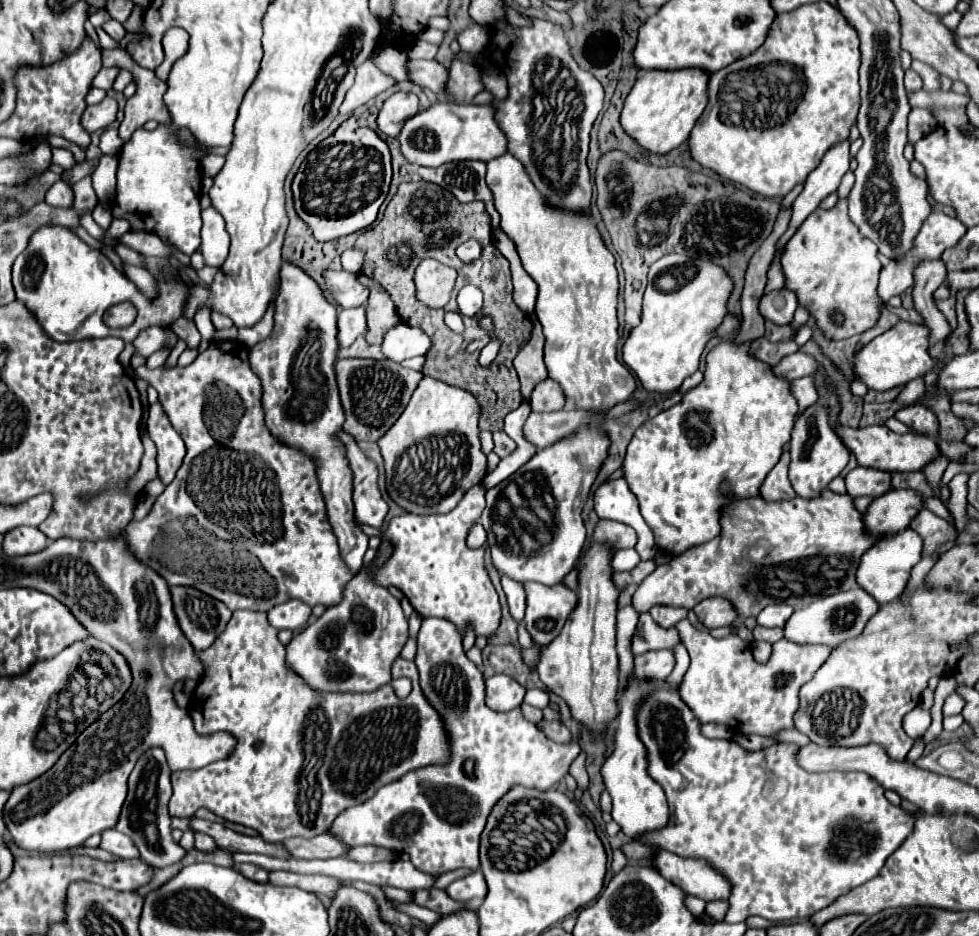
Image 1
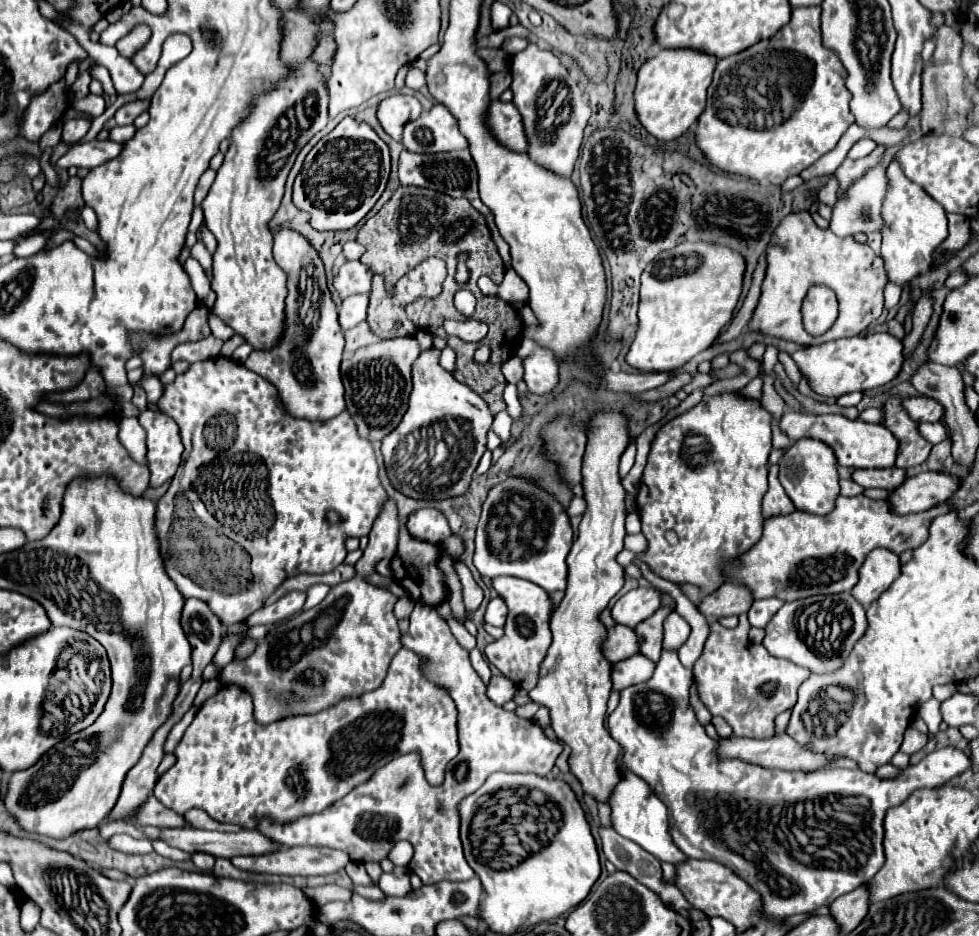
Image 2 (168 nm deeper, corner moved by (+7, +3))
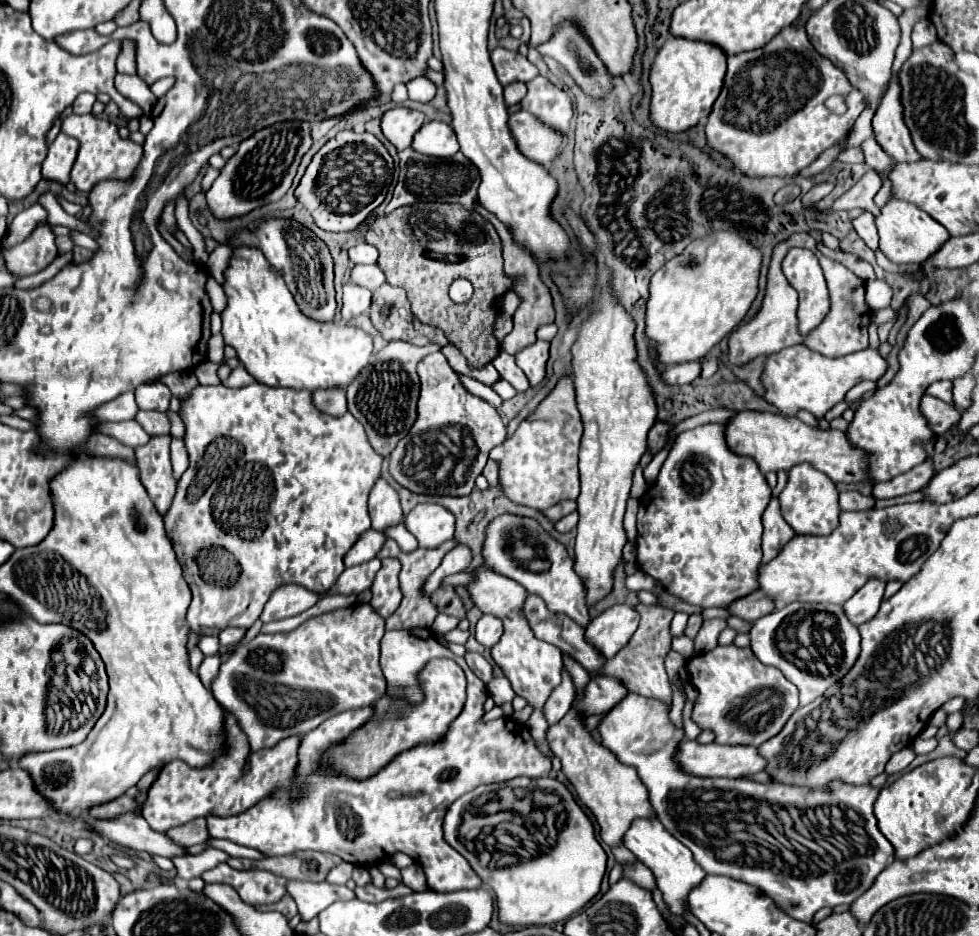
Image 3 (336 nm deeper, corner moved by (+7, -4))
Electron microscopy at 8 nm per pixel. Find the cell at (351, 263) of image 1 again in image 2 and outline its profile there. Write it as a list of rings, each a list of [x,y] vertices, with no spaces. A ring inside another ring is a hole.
[[[347,241],[345,245],[343,245],[343,255],[345,255],[345,259],[359,259],[361,255],[365,253],[365,247],[361,245],[361,243],[357,243],[357,241]]]

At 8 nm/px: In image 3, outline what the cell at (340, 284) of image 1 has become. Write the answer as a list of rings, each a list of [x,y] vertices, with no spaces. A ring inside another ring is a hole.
[[[359,264],[351,272],[351,282],[365,286],[369,290],[377,290],[385,282],[385,274],[379,268],[379,264]]]

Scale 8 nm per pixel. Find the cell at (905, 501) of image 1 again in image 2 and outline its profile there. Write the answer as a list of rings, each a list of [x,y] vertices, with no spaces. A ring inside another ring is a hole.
[[[919,473],[915,477],[905,479],[905,483],[889,493],[889,505],[895,515],[909,515],[909,513],[923,513],[957,491],[959,483],[947,473]]]

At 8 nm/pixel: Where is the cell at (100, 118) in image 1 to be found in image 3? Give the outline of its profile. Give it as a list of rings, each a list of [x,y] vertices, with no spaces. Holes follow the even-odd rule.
[[[59,132],[55,142],[49,146],[49,154],[47,154],[45,162],[43,162],[41,176],[45,180],[67,184],[71,166],[73,166],[75,158],[77,158],[77,150],[79,150],[77,140]]]

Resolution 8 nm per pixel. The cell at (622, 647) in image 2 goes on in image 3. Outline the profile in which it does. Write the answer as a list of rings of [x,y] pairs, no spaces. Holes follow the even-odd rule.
[[[527,594],[521,612],[539,640],[557,646],[585,670],[599,670],[605,664],[605,658],[585,642],[585,629],[564,614],[549,612],[535,594]]]

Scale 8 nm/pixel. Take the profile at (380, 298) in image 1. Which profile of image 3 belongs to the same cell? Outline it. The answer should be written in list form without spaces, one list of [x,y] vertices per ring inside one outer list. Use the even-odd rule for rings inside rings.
[[[383,284],[373,292],[371,322],[385,340],[405,340],[415,346],[425,346],[429,342],[441,346],[449,344],[447,336],[439,328],[417,322],[411,314],[405,290],[391,284]]]

